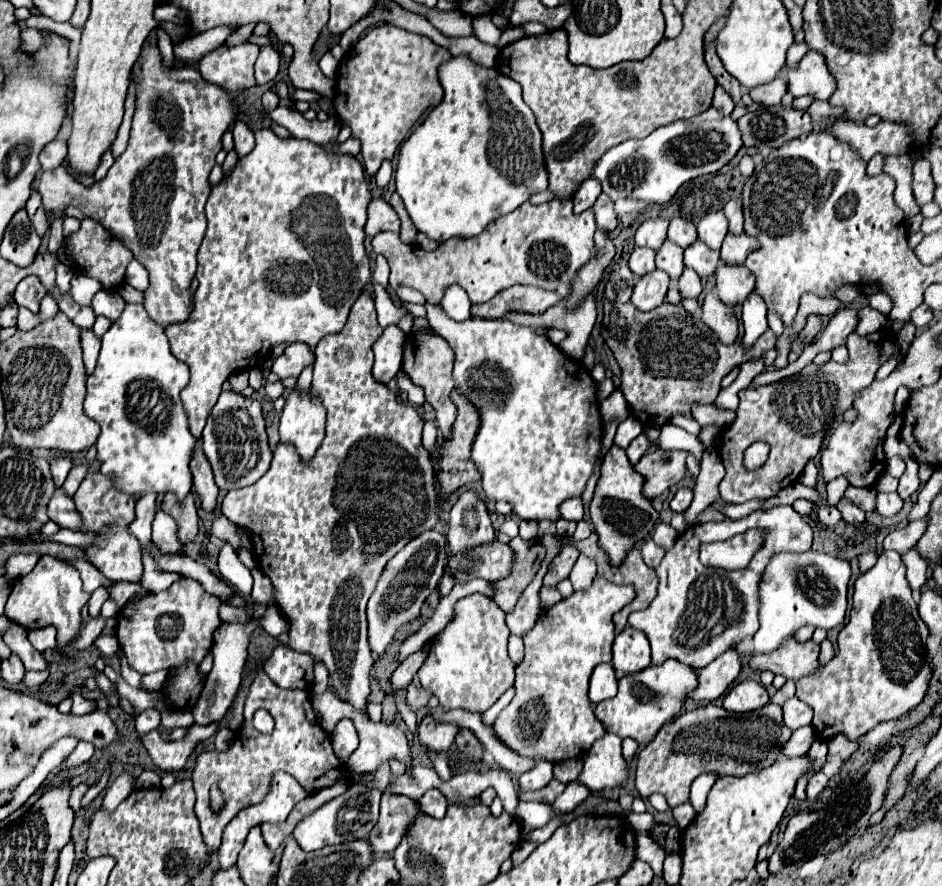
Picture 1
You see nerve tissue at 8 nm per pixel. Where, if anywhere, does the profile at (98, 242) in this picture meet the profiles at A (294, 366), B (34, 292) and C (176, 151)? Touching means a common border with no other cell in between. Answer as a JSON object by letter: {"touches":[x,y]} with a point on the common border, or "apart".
{"A":"apart","B":"apart","C":{"touches":[112,235]}}

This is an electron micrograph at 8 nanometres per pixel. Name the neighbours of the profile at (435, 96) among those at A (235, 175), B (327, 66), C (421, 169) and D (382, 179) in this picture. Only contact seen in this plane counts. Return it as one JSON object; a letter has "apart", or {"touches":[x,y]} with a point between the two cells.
{"A":{"touches":[362,165]},"B":{"touches":[337,70]},"C":{"touches":[440,83]},"D":{"touches":[380,165]}}

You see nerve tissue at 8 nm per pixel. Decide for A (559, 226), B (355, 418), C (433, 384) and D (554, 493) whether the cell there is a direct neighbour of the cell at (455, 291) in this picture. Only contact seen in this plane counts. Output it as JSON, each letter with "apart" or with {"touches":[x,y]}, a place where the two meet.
{"A":{"touches":[461,287]},"B":"apart","C":"apart","D":{"touches":[451,317]}}

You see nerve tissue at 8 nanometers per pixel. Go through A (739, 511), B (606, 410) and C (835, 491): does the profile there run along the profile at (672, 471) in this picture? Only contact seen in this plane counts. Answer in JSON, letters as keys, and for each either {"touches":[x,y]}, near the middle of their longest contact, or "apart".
{"A":"apart","B":"apart","C":"apart"}

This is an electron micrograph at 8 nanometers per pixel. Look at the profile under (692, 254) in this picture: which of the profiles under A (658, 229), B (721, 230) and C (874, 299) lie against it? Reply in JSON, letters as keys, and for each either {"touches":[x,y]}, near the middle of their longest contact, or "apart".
{"A":"apart","B":{"touches":[707,245]},"C":"apart"}

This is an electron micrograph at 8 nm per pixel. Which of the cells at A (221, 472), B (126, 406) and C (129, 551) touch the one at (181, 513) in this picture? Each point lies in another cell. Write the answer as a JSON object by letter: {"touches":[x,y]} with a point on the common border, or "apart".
{"A":"apart","B":{"touches":[176,497]},"C":"apart"}

